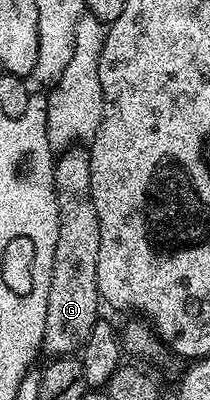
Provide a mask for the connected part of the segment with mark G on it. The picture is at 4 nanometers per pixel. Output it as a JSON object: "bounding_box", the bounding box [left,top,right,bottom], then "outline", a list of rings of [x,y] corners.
{"bounding_box":[43,150,102,357],"outline":[[[82,150],[70,151],[62,155],[53,166],[53,185],[59,206],[59,242],[51,261],[53,269],[49,272],[47,287],[47,322],[43,330],[43,348],[50,357],[72,356],[80,353],[91,330],[97,325],[99,313],[97,304],[102,303],[101,293],[97,291],[97,263],[99,262],[99,214],[95,214],[95,202],[91,198],[91,166],[89,153]]]}

